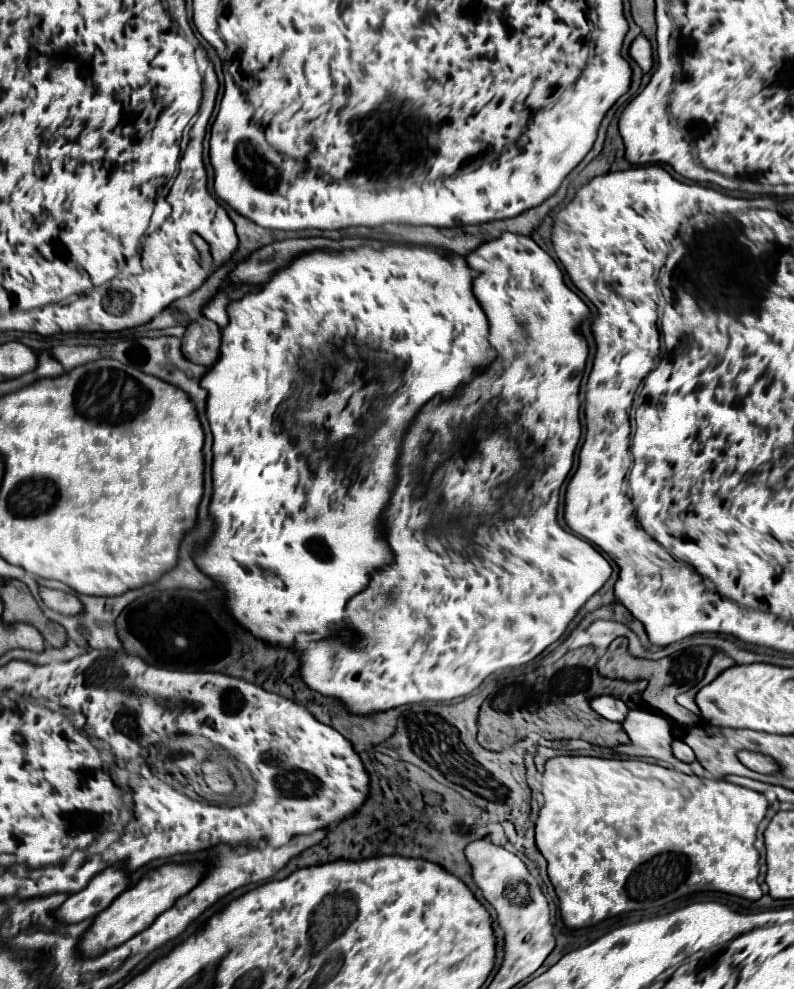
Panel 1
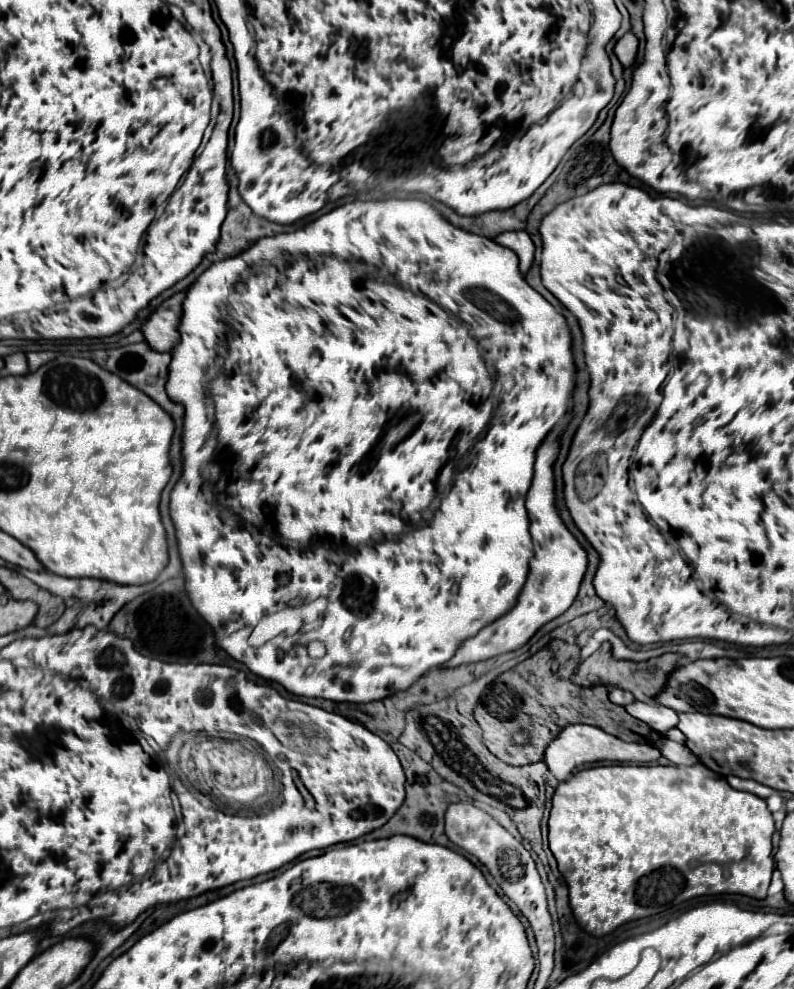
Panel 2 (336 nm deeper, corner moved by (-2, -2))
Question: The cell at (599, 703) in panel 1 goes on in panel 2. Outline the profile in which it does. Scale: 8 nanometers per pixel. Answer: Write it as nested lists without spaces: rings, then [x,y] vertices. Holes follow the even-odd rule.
[[[612,687],[612,689],[608,691],[608,697],[610,697],[610,701],[616,703],[616,705],[628,705],[628,703],[634,701],[634,697],[632,697],[628,691],[618,689],[618,687]]]

